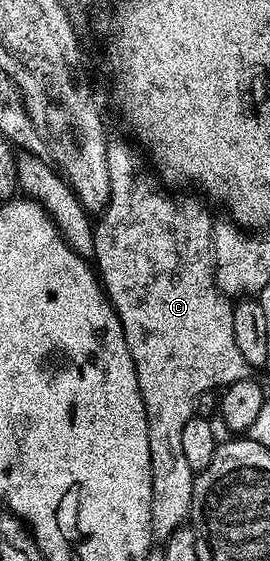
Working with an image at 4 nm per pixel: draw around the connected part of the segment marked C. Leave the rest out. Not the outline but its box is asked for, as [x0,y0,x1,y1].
[93,138,253,537]

